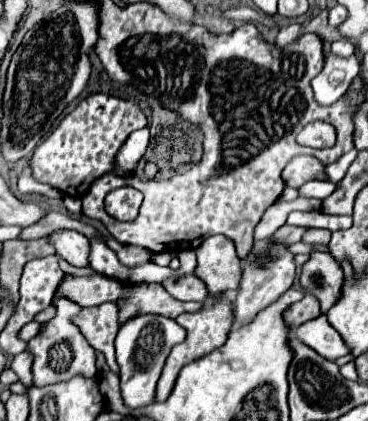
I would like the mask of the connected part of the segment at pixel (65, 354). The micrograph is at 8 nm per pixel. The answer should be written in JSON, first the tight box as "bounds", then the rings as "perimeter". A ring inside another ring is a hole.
{"bounds":[27,296,97,386],"perimeter":[[[61,296],[53,302],[55,318],[41,326],[39,334],[27,342],[27,352],[33,356],[33,384],[45,386],[61,380],[69,380],[77,374],[97,374],[95,368],[95,348],[87,342],[87,338],[81,334],[79,326],[73,324],[73,318],[83,310],[73,300]]]}

